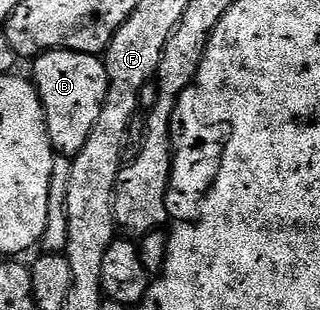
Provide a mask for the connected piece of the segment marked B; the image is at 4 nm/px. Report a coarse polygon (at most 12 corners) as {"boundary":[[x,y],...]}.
{"boundary":[[80,51],[34,60],[56,152],[85,149],[107,96],[107,65]]}

